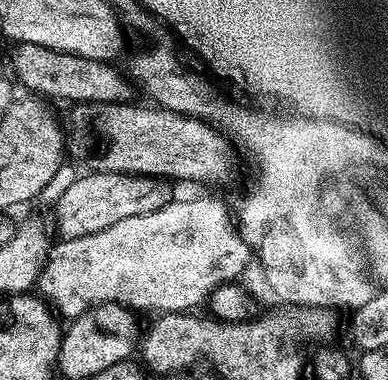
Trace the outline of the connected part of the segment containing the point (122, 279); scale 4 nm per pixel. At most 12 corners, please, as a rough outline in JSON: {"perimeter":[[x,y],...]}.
{"perimeter":[[212,197],[55,242],[37,286],[68,319],[189,312],[251,246]]}

